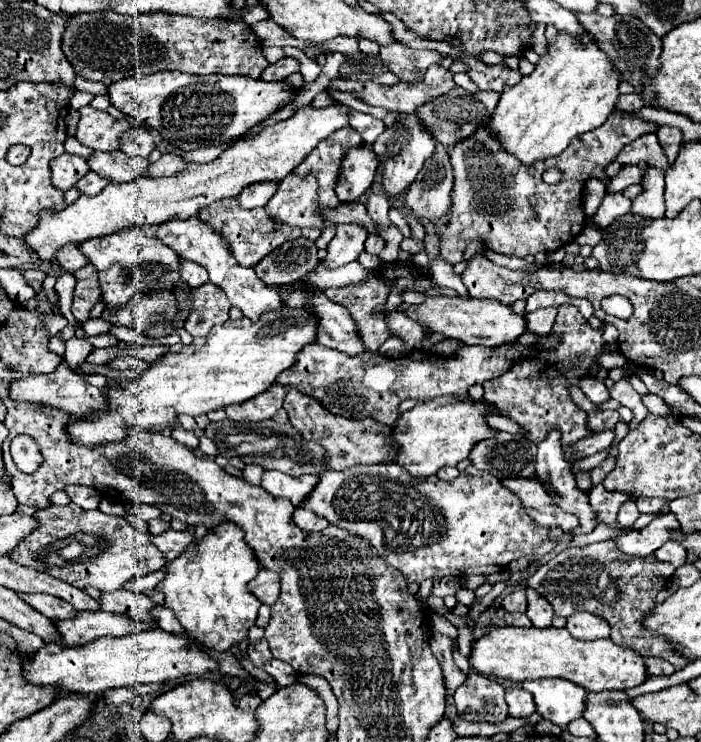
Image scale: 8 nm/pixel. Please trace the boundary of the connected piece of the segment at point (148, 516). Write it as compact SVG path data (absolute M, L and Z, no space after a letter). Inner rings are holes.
M132 504L132 506L128 508L128 512L136 514L136 516L138 516L138 518L142 518L144 522L154 520L154 518L158 518L158 516L160 516L160 510L156 510L154 506L146 506L146 504Z

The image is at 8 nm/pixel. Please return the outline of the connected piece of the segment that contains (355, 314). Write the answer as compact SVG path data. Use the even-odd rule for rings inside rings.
M390 262L390 264L382 264L382 266L376 266L374 270L368 272L368 276L358 282L358 284L352 284L352 286L344 286L344 288L326 288L324 294L336 302L336 304L344 304L346 310L352 314L352 318L356 320L356 328L366 344L366 348L370 352L378 352L378 348L392 336L388 324L386 324L386 316L384 316L384 304L390 296L392 290L396 290L398 294L404 294L408 290L414 290L414 292L420 292L424 294L428 288L434 288L436 282L430 278L430 274L426 274L424 270L420 270L414 262Z

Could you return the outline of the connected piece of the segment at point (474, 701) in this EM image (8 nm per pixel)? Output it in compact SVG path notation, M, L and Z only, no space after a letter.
M470 674L456 690L456 712L468 722L504 722L508 706L504 702L504 688L482 674Z

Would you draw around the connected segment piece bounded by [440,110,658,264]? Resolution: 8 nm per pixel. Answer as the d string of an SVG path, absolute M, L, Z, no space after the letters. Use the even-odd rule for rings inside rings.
M614 110L600 128L570 140L568 148L560 156L550 156L526 166L502 148L486 124L480 124L472 136L456 142L450 150L450 162L454 168L454 204L448 214L450 222L440 238L442 258L450 264L462 262L468 240L478 238L486 240L488 250L518 258L562 248L584 230L586 214L582 190L586 180L598 178L608 184L610 178L604 170L616 160L620 150L632 140L656 130L658 126L654 122L646 122L636 114L622 114ZM548 168L562 172L560 182L546 184L542 180L542 174Z

